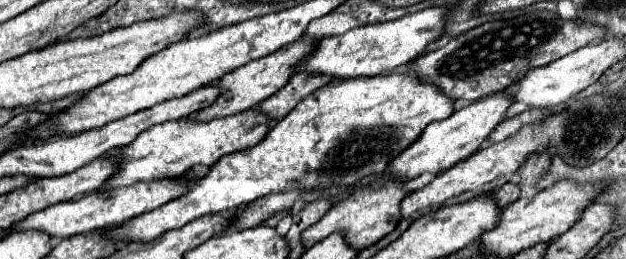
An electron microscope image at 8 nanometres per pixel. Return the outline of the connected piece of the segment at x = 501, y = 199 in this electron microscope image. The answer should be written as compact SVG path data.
M506 183L504 187L500 187L500 189L496 189L496 191L492 193L492 199L494 199L494 203L496 203L498 207L506 207L508 203L516 201L518 197L520 197L520 187L514 185L514 183Z

